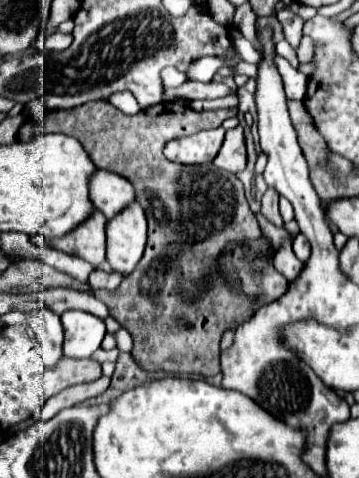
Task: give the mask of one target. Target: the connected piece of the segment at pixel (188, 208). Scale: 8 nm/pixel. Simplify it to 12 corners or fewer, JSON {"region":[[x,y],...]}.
{"region":[[234,109],[50,111],[148,219],[138,269],[92,291],[146,371],[220,373],[252,319],[220,273],[262,239],[240,179],[166,161]]}

